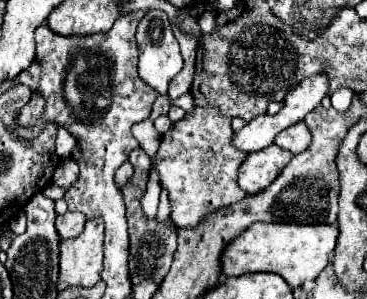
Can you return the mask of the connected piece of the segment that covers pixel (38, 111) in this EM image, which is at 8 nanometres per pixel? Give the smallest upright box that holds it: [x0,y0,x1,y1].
[17,94,45,126]

